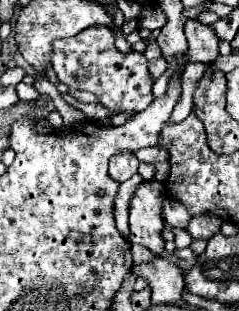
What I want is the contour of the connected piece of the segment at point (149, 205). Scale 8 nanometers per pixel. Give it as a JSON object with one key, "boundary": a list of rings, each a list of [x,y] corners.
{"boundary":[[[152,180],[142,182],[130,202],[130,244],[140,244],[152,254],[162,256],[164,252],[164,220],[162,220],[162,200],[166,196],[164,184]]]}

